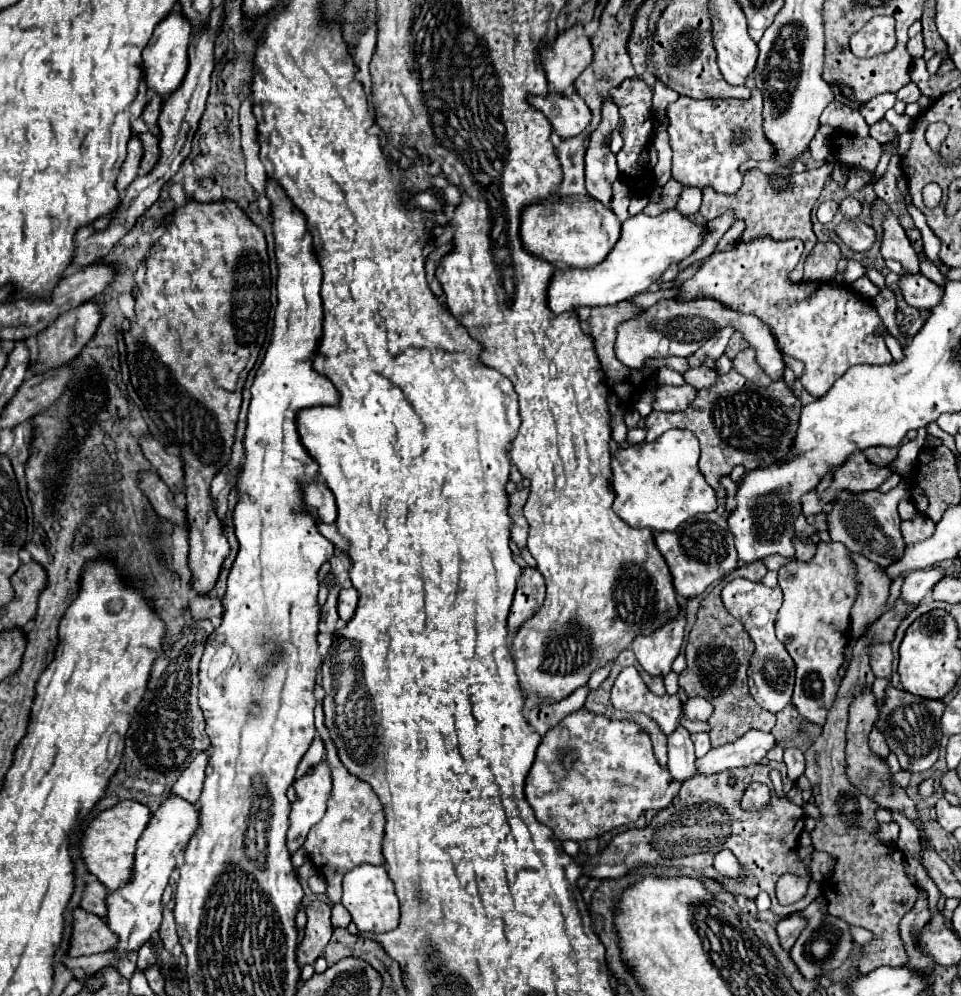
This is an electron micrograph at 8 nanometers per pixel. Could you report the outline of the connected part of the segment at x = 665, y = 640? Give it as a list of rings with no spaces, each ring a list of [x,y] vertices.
[[[680,604],[680,614],[670,618],[664,626],[652,634],[638,634],[630,644],[640,666],[652,676],[666,676],[672,670],[672,662],[680,652],[682,634],[686,626],[686,614]]]

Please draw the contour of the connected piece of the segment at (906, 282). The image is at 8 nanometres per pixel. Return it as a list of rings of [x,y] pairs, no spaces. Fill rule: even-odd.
[[[902,274],[898,286],[906,304],[918,310],[932,310],[942,298],[942,288],[922,274]]]

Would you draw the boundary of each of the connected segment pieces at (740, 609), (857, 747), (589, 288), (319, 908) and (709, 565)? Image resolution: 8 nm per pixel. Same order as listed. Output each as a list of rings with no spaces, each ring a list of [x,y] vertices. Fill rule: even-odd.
[[[746,578],[732,580],[722,590],[722,602],[730,614],[734,614],[748,634],[752,636],[756,650],[750,658],[748,668],[748,686],[754,696],[754,700],[768,712],[780,712],[784,710],[792,700],[792,688],[794,688],[794,660],[790,658],[788,650],[782,646],[782,642],[774,634],[774,620],[782,604],[782,590],[780,586],[768,588],[762,582],[750,582]]]
[[[866,686],[858,698],[854,698],[850,706],[850,720],[848,720],[848,744],[846,744],[846,756],[848,756],[848,778],[850,782],[856,782],[856,788],[862,790],[870,800],[874,800],[878,806],[892,810],[892,812],[904,812],[916,826],[918,826],[918,810],[914,810],[914,800],[906,796],[906,792],[892,784],[892,774],[888,772],[886,762],[878,762],[874,754],[870,754],[868,748],[868,734],[878,718],[878,706],[876,696],[872,694],[872,686]]]
[[[676,210],[662,212],[656,218],[646,214],[630,216],[622,224],[620,240],[614,244],[602,264],[584,270],[556,270],[546,290],[548,308],[558,316],[564,312],[576,312],[582,306],[614,306],[618,302],[630,300],[636,294],[646,292],[648,286],[654,284],[672,262],[682,262],[684,258],[688,258],[704,242],[706,234],[706,228],[698,228],[692,220],[684,218]]]
[[[318,900],[312,906],[308,906],[306,916],[308,916],[306,934],[304,934],[304,940],[296,948],[296,962],[300,968],[306,964],[314,964],[316,958],[322,956],[332,936],[330,906],[326,902]]]
[[[722,508],[708,512],[708,514],[698,514],[694,518],[688,518],[678,530],[674,530],[674,534],[670,534],[670,532],[654,534],[654,542],[670,568],[676,594],[680,594],[684,598],[700,596],[716,580],[730,574],[738,566],[734,536],[728,528],[726,514]]]

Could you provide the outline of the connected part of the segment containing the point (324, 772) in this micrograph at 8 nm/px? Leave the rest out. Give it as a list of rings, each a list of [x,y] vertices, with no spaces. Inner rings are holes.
[[[326,762],[314,768],[314,774],[294,782],[296,802],[290,812],[288,852],[294,854],[304,842],[310,828],[322,820],[326,812],[326,800],[330,798],[330,768]]]

